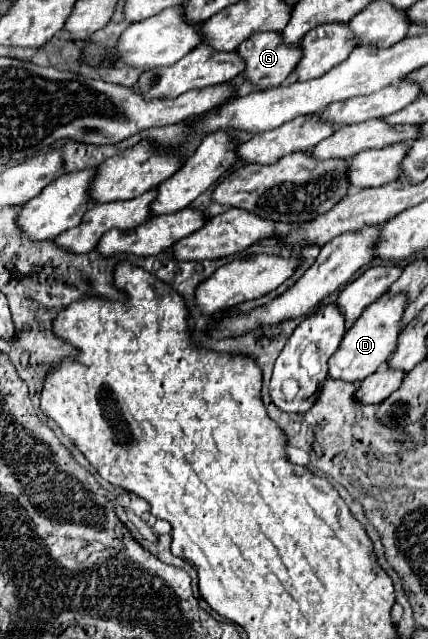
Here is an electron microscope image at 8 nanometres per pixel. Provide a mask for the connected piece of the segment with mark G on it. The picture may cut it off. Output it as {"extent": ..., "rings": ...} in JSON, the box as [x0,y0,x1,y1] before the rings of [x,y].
{"extent":[236,32,298,90],"rings":[[[278,32],[250,36],[236,50],[244,60],[244,78],[260,90],[280,86],[298,62],[298,44],[286,46]]]}

